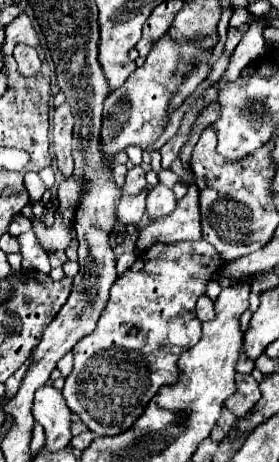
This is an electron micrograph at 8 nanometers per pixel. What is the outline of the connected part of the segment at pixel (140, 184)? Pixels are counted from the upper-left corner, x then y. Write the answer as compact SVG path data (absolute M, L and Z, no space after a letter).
M137 164L137 166L133 166L133 168L129 170L127 182L125 182L125 186L123 186L121 192L123 192L123 194L137 194L137 192L141 192L145 186L147 186L145 170Z

